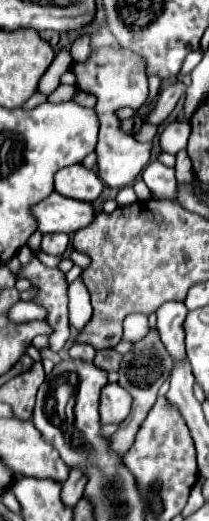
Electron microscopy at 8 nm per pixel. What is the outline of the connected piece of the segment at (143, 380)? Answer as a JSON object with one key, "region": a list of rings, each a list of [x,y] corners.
{"region":[[[149,328],[147,336],[139,342],[133,342],[133,350],[123,354],[121,358],[121,366],[119,366],[119,386],[123,386],[131,396],[133,396],[133,408],[127,420],[123,420],[119,424],[119,430],[111,436],[111,450],[117,456],[125,456],[125,452],[131,448],[133,438],[141,426],[141,422],[145,420],[145,416],[149,414],[149,410],[153,408],[155,400],[157,400],[157,392],[161,388],[161,384],[169,378],[171,374],[171,358],[167,358],[167,350],[159,338],[159,332],[155,328]]]}

